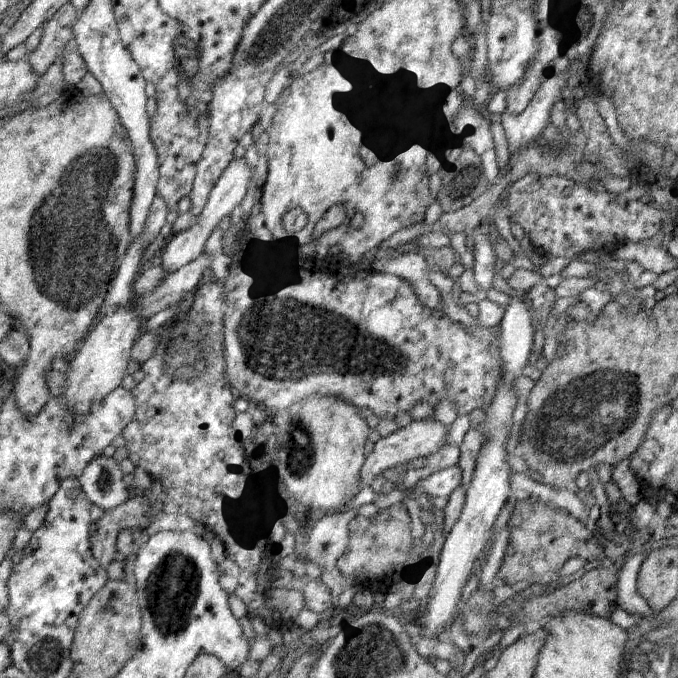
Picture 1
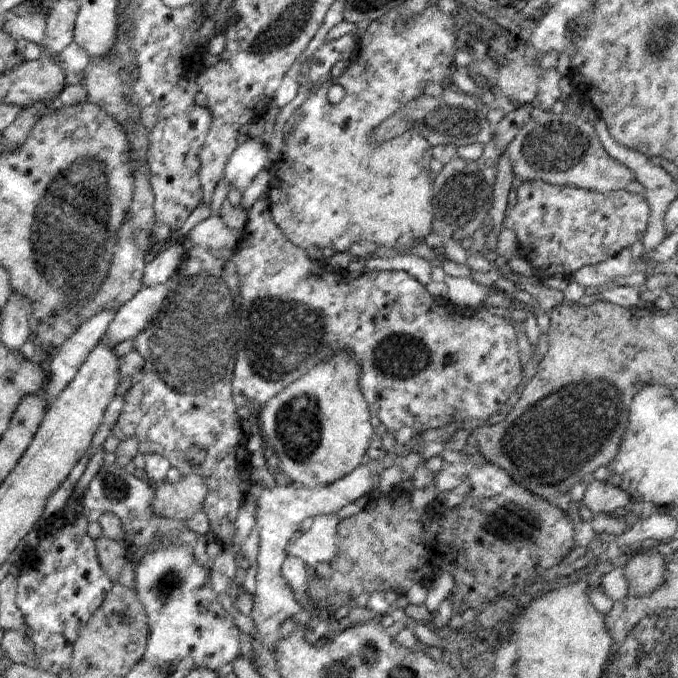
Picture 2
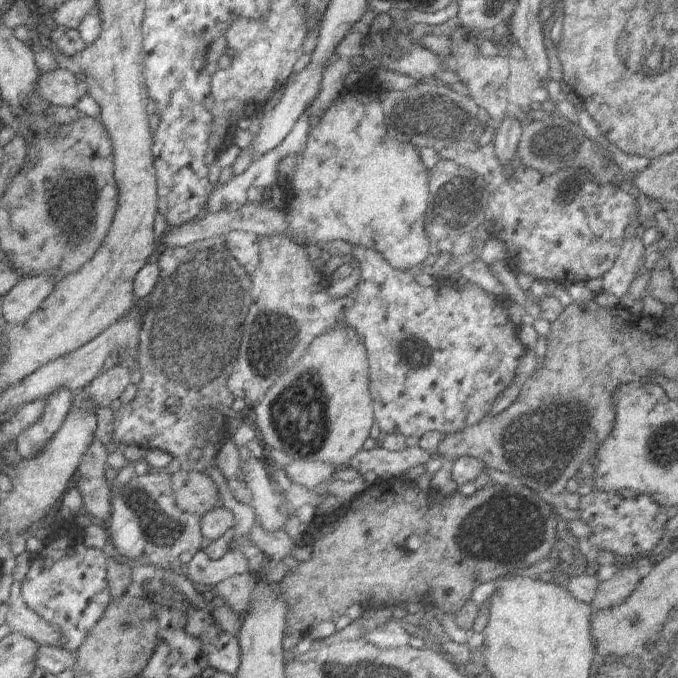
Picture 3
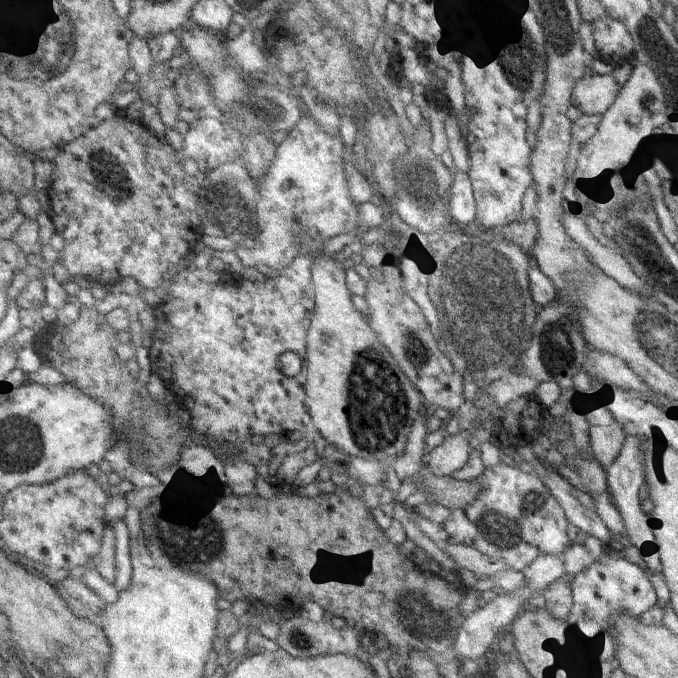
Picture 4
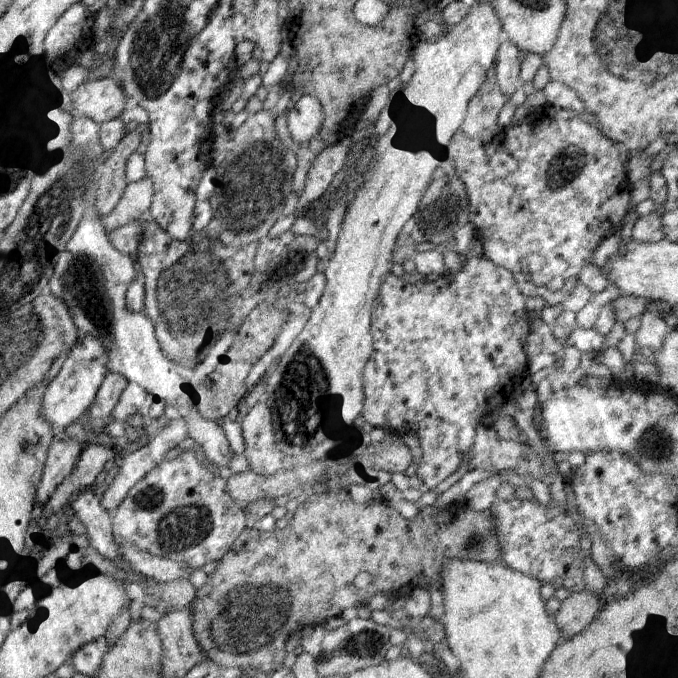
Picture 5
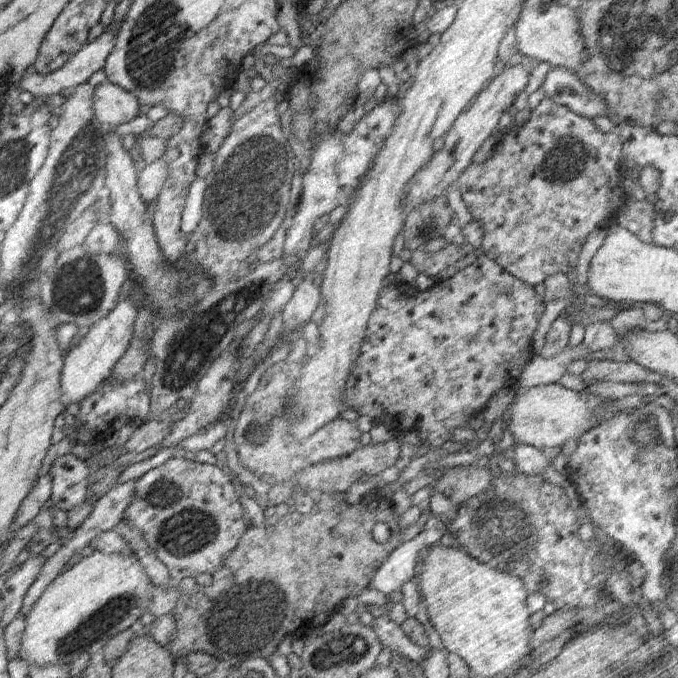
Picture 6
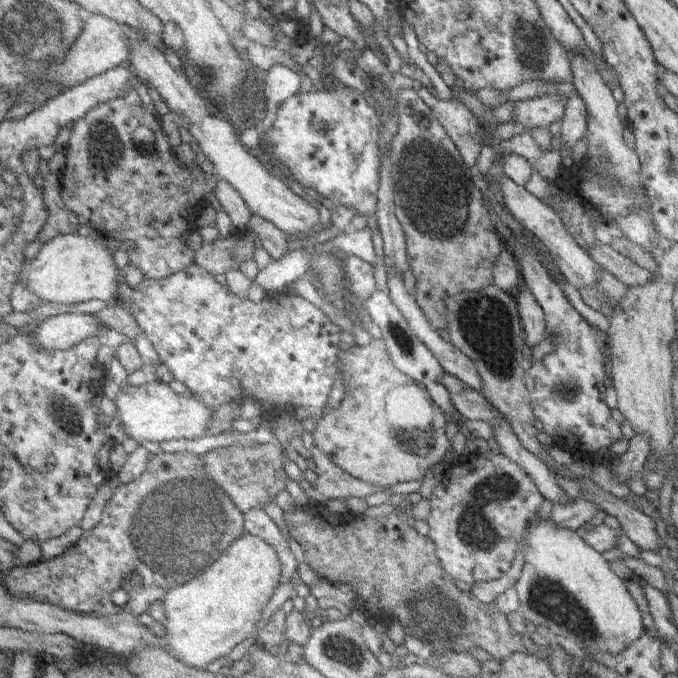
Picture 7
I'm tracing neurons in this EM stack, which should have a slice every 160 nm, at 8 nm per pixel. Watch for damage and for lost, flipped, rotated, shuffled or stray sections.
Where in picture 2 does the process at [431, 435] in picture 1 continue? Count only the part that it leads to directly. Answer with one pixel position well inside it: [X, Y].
[280, 510]

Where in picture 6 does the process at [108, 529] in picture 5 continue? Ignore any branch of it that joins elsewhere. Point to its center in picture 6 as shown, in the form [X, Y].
[71, 477]

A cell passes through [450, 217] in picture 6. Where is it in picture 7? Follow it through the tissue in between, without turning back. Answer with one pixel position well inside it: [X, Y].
[273, 240]

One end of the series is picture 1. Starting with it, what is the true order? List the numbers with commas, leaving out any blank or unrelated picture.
1, 2, 3, 4, 5, 6, 7

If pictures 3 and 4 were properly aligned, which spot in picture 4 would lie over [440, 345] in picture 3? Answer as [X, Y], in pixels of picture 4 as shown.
[237, 345]

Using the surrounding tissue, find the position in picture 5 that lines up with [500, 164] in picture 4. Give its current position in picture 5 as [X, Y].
[177, 164]

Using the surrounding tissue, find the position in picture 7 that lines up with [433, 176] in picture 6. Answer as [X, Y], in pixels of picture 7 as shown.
[244, 176]

